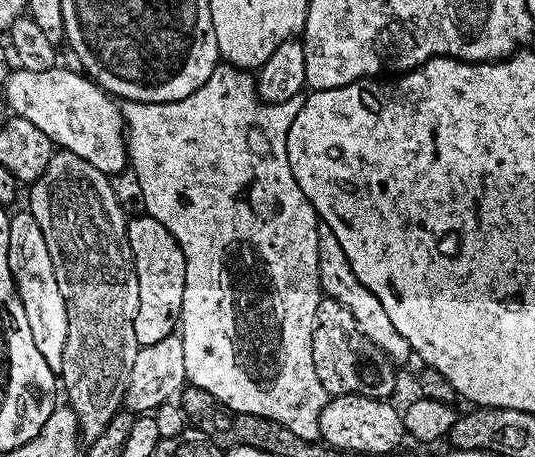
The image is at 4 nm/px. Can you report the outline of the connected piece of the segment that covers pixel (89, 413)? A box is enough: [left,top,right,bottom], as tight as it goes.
[29,149,140,441]

